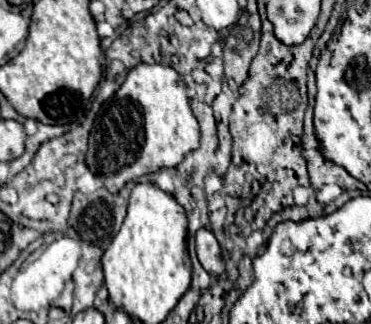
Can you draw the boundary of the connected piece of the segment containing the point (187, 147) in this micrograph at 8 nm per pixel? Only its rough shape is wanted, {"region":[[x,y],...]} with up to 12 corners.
{"region":[[137,64],[87,166],[109,192],[199,148],[183,78]]}

